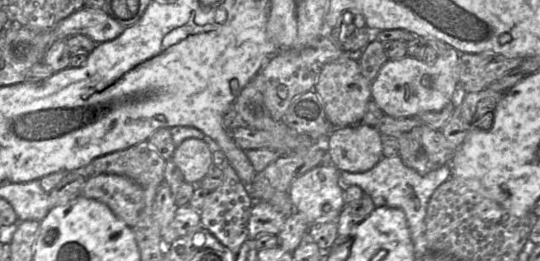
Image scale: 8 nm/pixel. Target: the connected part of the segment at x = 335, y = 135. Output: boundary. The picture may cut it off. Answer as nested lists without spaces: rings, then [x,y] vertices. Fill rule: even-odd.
[[[364,123],[333,128],[326,139],[327,161],[339,171],[369,171],[383,157],[382,142],[378,130]]]

